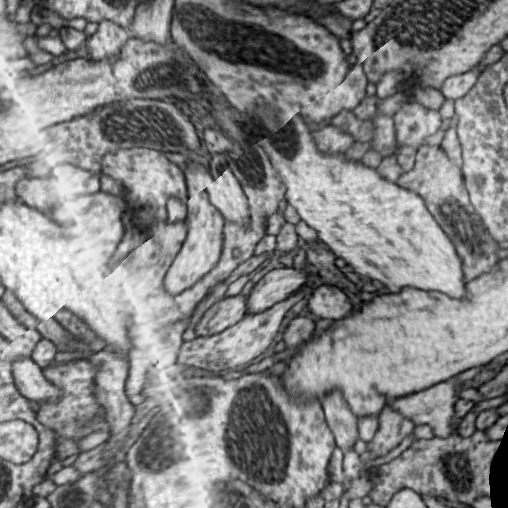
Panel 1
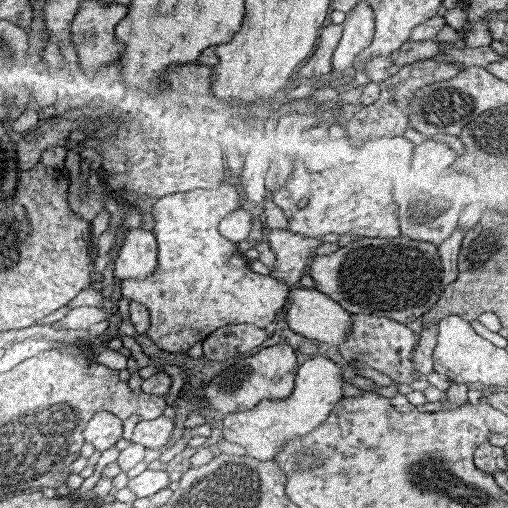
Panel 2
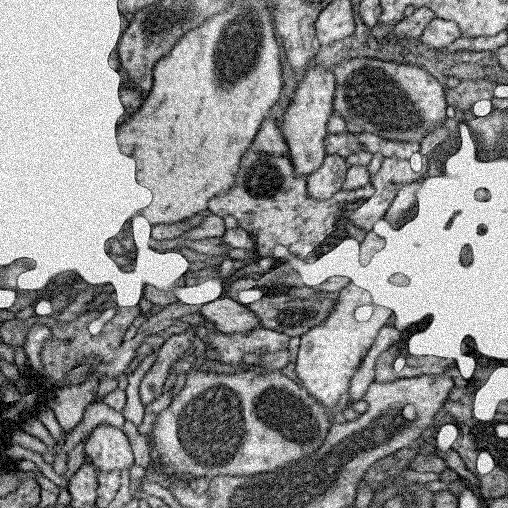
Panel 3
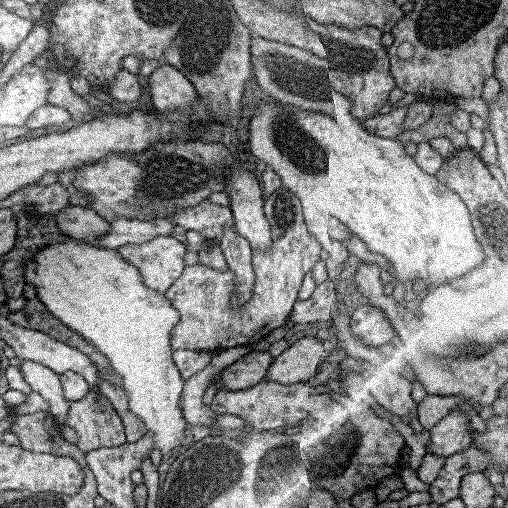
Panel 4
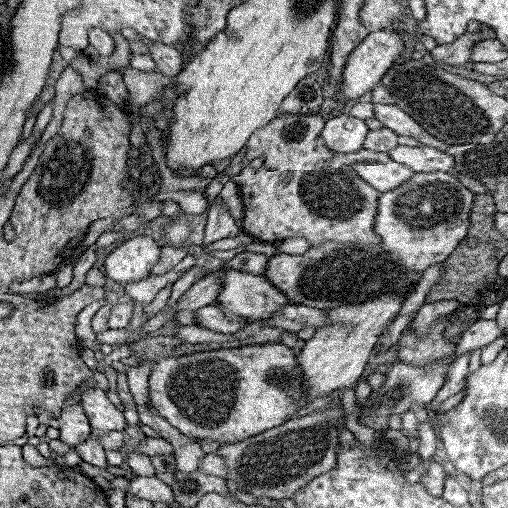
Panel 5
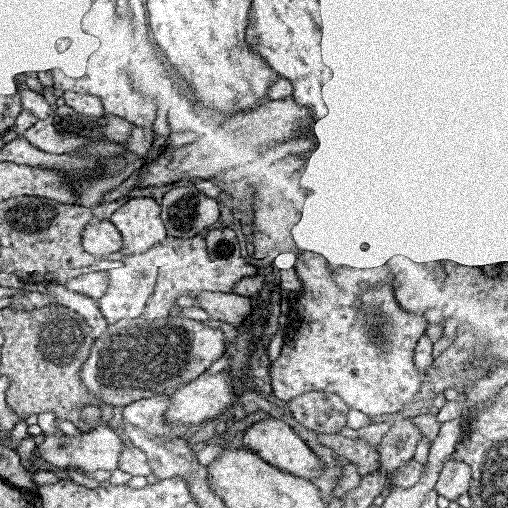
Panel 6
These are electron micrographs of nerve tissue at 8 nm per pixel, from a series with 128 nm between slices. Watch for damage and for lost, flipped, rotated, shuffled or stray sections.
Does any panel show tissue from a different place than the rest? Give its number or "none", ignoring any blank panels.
none

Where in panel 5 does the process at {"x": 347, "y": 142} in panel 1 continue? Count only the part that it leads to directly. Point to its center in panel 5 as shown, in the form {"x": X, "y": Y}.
{"x": 168, "y": 60}

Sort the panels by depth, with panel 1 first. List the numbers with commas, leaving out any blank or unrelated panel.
1, 4, 3, 5, 2, 6

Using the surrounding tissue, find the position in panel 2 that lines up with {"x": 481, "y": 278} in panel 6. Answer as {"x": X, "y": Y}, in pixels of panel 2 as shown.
{"x": 48, "y": 254}

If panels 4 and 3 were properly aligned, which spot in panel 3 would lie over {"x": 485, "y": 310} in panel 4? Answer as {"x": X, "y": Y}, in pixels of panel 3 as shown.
{"x": 73, "y": 302}

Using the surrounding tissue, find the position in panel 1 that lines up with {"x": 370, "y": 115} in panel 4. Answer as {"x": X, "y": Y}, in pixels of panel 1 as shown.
{"x": 337, "y": 118}

